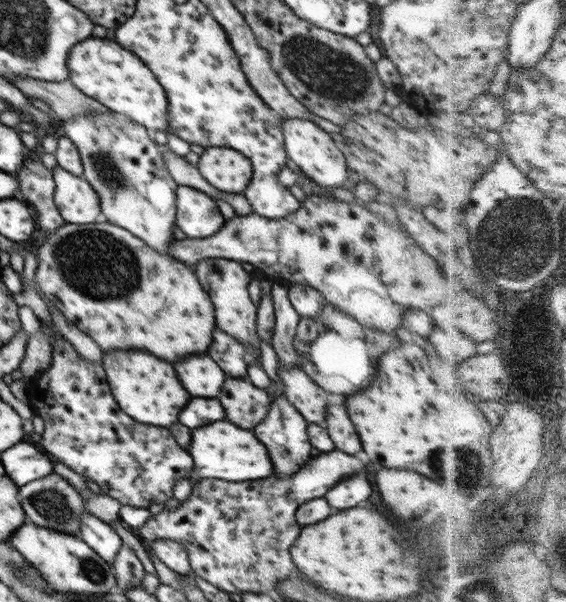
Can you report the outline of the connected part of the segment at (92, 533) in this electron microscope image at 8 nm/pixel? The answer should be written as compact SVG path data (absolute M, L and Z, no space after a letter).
M89 512L80 517L80 537L109 565L125 545L107 522Z

